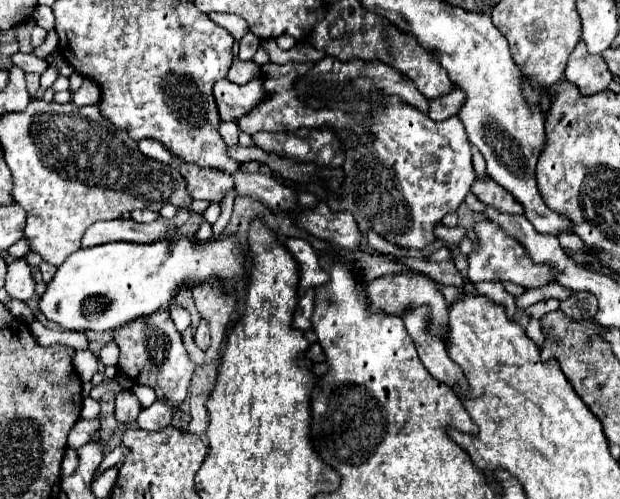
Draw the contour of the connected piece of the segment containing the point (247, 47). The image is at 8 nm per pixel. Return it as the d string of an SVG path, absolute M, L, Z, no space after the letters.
M248 33L248 35L244 35L242 39L240 39L240 53L238 53L238 57L244 61L244 59L252 59L254 57L254 53L258 51L258 47L260 47L260 39L256 39L254 37L254 33Z

